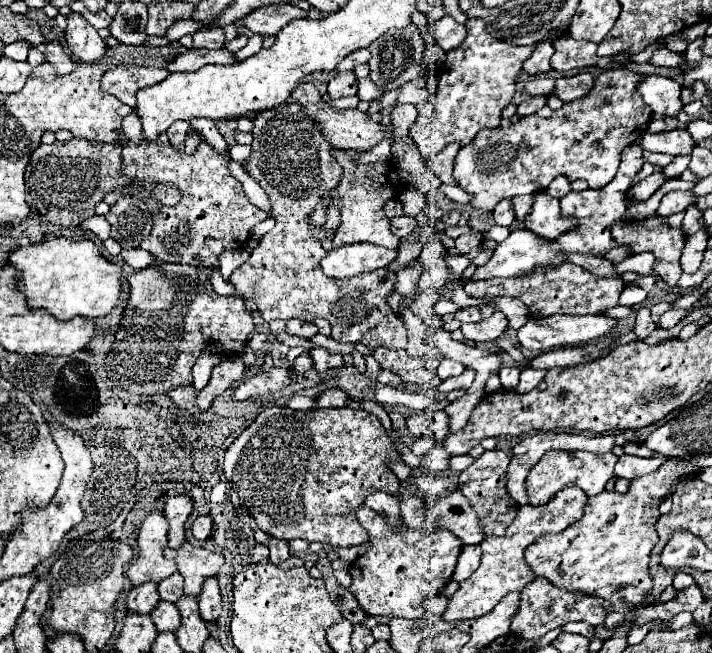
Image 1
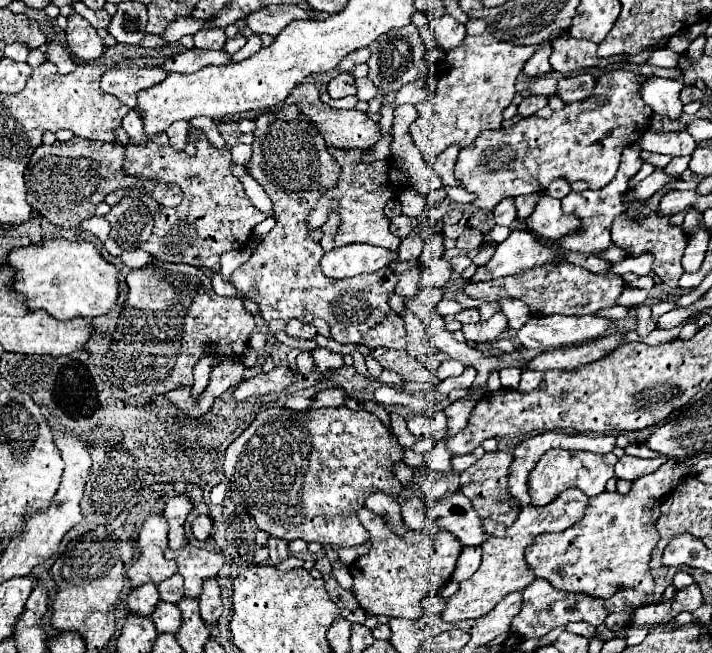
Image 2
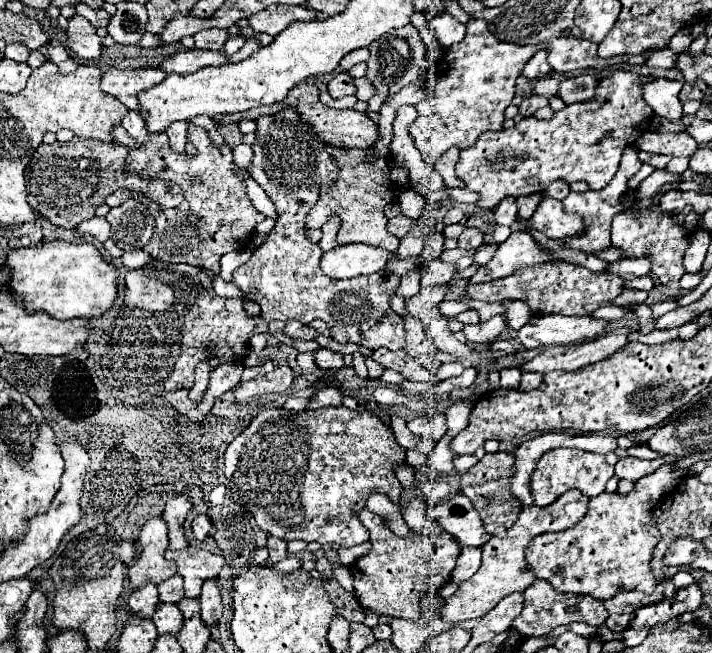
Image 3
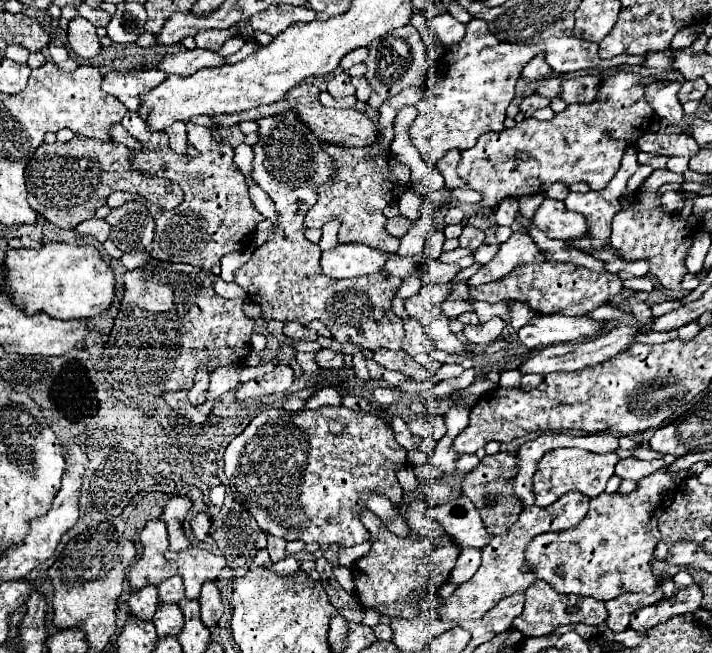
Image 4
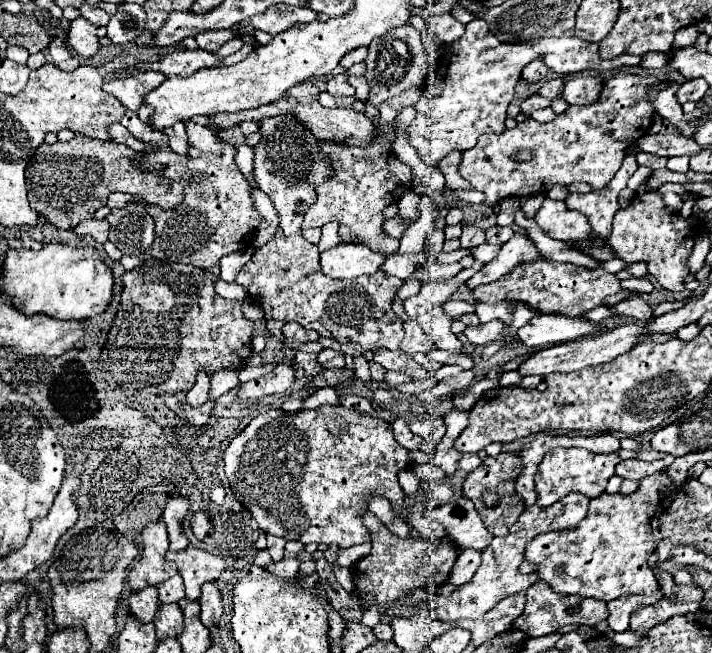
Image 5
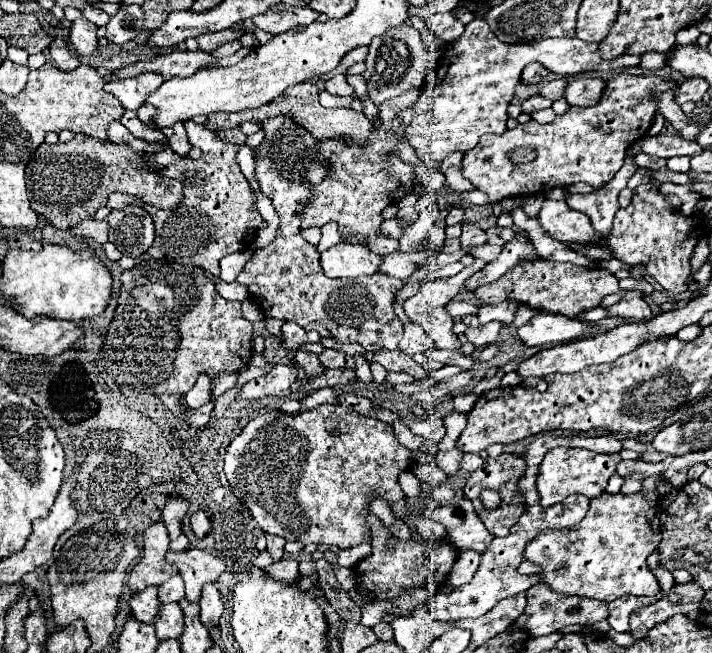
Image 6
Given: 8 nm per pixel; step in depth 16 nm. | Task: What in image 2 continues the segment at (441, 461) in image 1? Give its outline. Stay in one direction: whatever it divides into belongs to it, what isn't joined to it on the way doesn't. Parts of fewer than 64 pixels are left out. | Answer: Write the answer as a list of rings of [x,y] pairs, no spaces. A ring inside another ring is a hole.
[[[444,436],[444,440],[440,440],[440,442],[434,446],[434,450],[428,454],[428,466],[430,466],[432,470],[452,472],[452,458],[454,458],[454,454],[448,452],[446,442],[448,442],[448,436]]]

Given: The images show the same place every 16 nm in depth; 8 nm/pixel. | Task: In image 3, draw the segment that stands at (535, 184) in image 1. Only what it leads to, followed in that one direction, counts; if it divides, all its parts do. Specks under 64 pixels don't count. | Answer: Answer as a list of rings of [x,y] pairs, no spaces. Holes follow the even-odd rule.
[[[616,70],[612,76],[606,76],[600,80],[600,88],[596,90],[596,100],[590,100],[588,104],[570,104],[562,112],[556,112],[552,120],[536,120],[536,118],[524,118],[514,128],[504,128],[500,132],[484,132],[476,146],[466,148],[460,152],[460,162],[456,166],[456,174],[466,182],[468,190],[474,190],[480,194],[478,206],[480,208],[496,208],[500,200],[508,196],[526,196],[526,194],[544,194],[548,186],[556,180],[562,180],[566,184],[572,182],[588,182],[590,190],[602,190],[618,172],[620,158],[626,146],[634,146],[636,140],[650,130],[652,124],[652,108],[644,102],[642,86],[654,78],[644,78],[634,72]]]

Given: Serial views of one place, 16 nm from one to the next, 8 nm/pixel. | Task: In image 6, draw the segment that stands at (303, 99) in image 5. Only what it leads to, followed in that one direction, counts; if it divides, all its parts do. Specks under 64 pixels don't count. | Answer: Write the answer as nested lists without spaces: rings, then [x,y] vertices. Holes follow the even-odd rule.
[[[304,82],[304,84],[296,84],[292,88],[288,88],[288,92],[284,92],[284,96],[280,96],[280,100],[272,100],[272,104],[260,106],[256,110],[244,110],[240,114],[212,114],[208,118],[208,122],[204,124],[204,128],[208,126],[214,132],[220,130],[230,130],[236,128],[244,122],[256,122],[262,124],[266,118],[272,116],[292,116],[292,120],[296,120],[302,128],[306,128],[312,136],[316,136],[318,140],[322,138],[350,138],[356,140],[360,144],[364,144],[372,132],[372,122],[362,114],[362,112],[354,112],[352,108],[324,108],[318,102],[318,92],[316,92],[316,84],[312,82]]]

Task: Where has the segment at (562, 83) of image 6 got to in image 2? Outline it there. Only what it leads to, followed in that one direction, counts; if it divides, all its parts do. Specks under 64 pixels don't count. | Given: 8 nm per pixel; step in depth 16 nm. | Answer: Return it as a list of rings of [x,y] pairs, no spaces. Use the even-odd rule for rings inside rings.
[[[550,76],[534,78],[534,80],[530,80],[530,94],[540,94],[540,96],[550,98],[556,94],[556,84],[558,84],[558,80],[550,78]]]

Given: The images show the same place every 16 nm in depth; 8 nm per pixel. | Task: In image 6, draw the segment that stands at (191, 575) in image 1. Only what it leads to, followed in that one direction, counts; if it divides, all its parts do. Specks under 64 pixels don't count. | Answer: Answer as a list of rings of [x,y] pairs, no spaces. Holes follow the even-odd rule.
[[[188,548],[180,554],[168,552],[166,558],[178,566],[180,576],[184,578],[188,602],[198,602],[202,596],[202,586],[208,582],[216,582],[220,574],[226,572],[226,564],[206,550]]]

